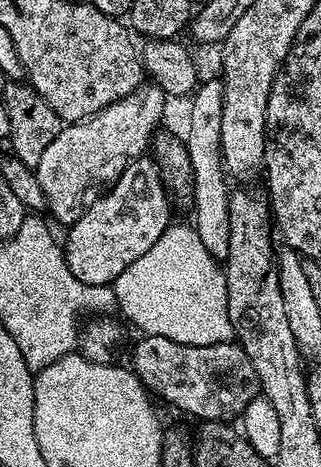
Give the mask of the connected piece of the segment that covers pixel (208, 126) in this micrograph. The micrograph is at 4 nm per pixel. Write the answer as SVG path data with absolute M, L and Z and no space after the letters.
M211 80L200 84L195 89L191 100L192 113L188 116L188 133L183 133L182 139L190 154L190 166L192 167L190 187L192 187L192 204L196 207L194 227L196 233L202 238L202 244L207 252L218 262L224 262L229 256L230 214L228 213L228 202L230 187L228 188L227 182L229 183L229 181L226 179L226 169L220 155L223 83L220 80Z

